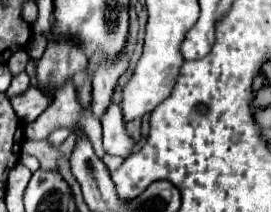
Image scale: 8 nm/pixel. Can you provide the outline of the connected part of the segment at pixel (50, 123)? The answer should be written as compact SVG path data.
M68 84L54 94L56 94L54 102L46 108L46 112L40 114L34 122L24 124L26 138L44 140L56 128L74 130L76 126L80 126L80 130L86 130L86 136L90 138L96 154L100 154L100 158L102 158L104 148L100 142L100 122L94 120L90 110L84 110L84 106L80 106L80 102L76 98L76 88L72 84Z

